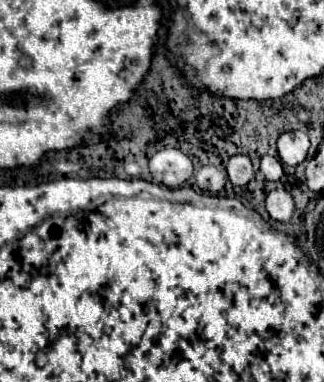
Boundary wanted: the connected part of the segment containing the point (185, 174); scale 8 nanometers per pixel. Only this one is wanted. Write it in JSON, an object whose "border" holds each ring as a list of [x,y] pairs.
{"border":[[[161,149],[149,159],[151,177],[165,187],[179,187],[193,175],[193,163],[179,149]]]}

